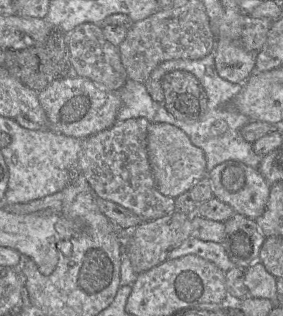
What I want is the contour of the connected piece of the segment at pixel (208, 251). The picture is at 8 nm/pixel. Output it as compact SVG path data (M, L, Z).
M193 237L188 238L179 247L173 249L168 254L167 259L178 259L188 254L197 255L212 262L223 272L235 268L234 263L229 259L222 243L203 241Z

